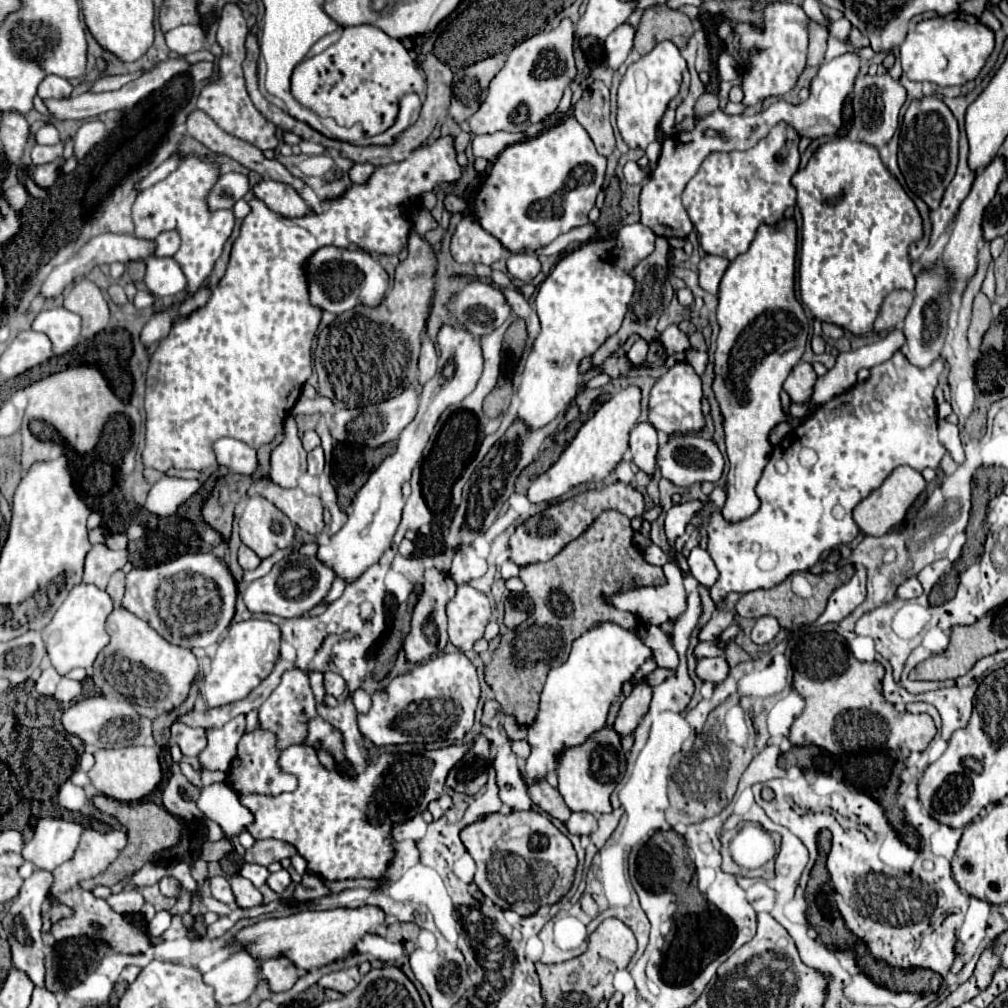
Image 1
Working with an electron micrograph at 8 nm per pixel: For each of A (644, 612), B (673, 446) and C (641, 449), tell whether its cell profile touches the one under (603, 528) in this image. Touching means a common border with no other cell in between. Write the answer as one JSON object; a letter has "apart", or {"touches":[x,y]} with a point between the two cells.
{"A":{"touches":[625,592]},"B":"apart","C":"apart"}

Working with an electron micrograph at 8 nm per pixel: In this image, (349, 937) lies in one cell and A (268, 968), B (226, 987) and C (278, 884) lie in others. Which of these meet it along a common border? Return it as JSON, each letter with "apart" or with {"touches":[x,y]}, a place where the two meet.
{"A":{"touches":[286,956]},"B":{"touches":[250,953]},"C":"apart"}

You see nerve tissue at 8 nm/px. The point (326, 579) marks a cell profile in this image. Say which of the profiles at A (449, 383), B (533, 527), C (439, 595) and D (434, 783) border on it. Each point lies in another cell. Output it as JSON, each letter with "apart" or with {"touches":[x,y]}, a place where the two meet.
{"A":{"touches":[326,565]},"B":"apart","C":"apart","D":"apart"}

